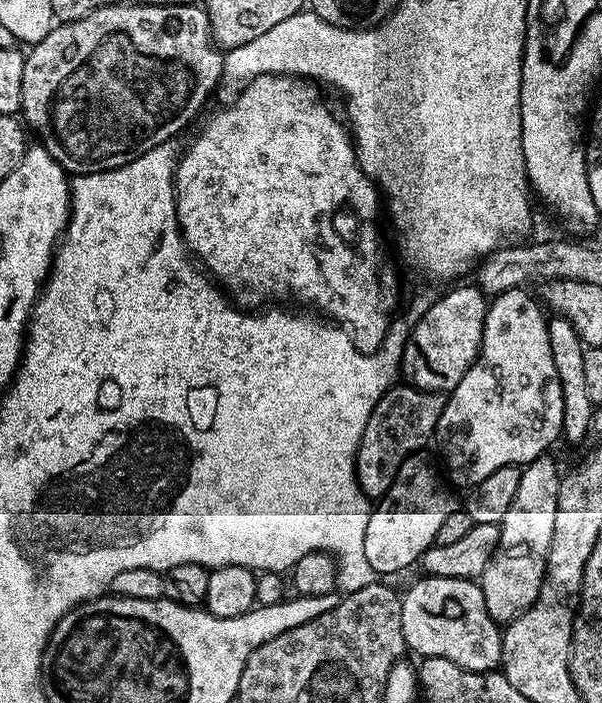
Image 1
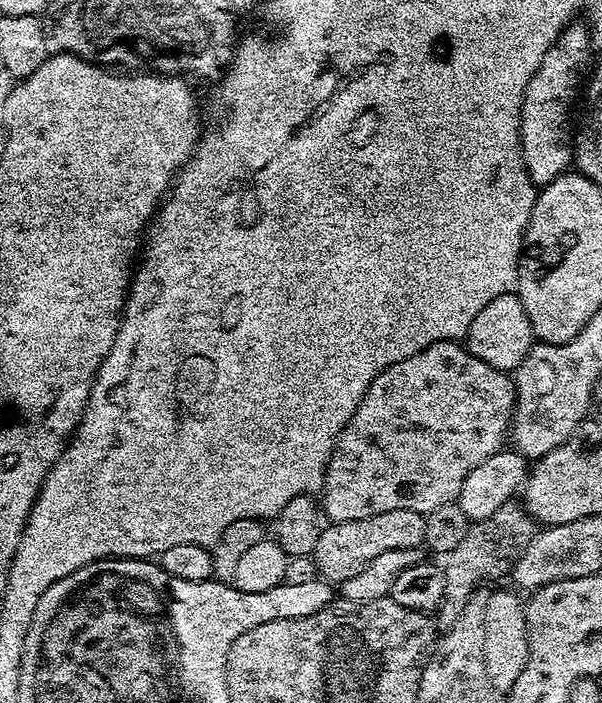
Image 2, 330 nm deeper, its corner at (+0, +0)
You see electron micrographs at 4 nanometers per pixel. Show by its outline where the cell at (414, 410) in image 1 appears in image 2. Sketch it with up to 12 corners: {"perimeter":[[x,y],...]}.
{"perimeter":[[434,342],[334,446],[333,524],[457,503],[505,447],[509,373]]}

